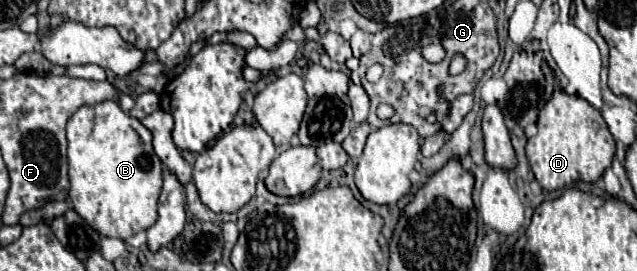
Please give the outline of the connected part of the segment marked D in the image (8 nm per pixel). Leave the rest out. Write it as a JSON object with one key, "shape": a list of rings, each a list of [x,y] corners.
{"shape":[[[554,91],[538,115],[538,133],[528,139],[526,155],[532,173],[544,191],[556,191],[574,181],[594,183],[610,167],[616,143],[600,111],[580,95]]]}

